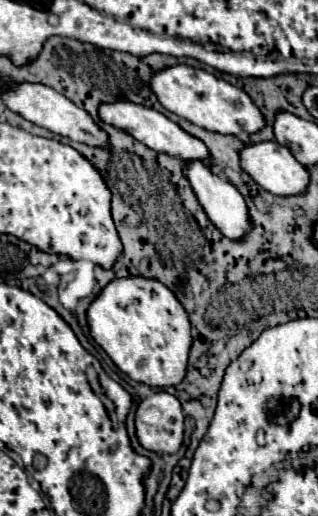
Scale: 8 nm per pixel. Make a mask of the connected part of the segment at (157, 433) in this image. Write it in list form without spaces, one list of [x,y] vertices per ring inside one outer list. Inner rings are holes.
[[[156,392],[136,410],[136,434],[146,450],[174,454],[184,442],[184,414],[180,400],[168,392]]]

